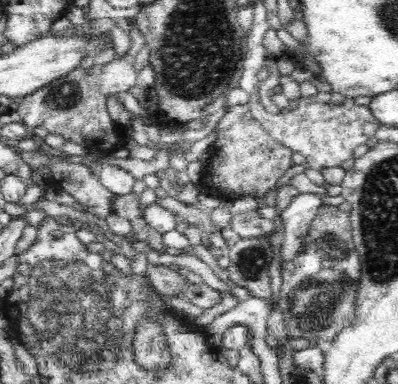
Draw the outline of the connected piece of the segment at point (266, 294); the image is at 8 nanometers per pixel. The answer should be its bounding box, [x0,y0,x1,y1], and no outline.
[221,225,276,310]

